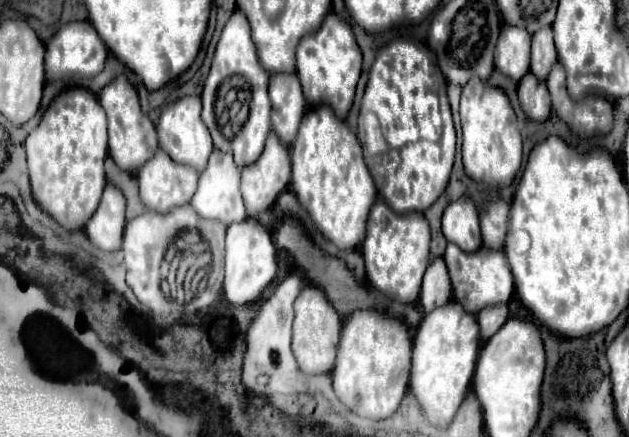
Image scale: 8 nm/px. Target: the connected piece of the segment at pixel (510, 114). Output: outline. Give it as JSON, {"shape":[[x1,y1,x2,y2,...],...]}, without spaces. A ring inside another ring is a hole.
{"shape":[[474,77,462,87,460,97,462,119,462,161,466,173,490,187,502,187,512,183,522,165,522,137,516,127,516,113,508,95,500,87,492,87,486,81]]}

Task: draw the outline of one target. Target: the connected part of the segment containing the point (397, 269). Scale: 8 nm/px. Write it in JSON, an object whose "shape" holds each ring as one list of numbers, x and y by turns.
{"shape":[[378,199,368,215,362,255,366,261,366,279,372,287,402,303,416,301,430,255,430,227,426,217,422,213,400,215,392,211,382,199]]}

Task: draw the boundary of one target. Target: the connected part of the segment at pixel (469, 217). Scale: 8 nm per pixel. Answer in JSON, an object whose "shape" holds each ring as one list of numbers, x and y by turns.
{"shape":[[470,197,452,201,442,217,442,233,448,241,462,247,462,251,476,251,482,245,478,211]]}

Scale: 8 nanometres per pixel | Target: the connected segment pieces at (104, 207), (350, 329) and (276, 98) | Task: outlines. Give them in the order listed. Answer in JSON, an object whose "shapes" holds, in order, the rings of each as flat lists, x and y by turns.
{"shapes":[[[112,183,106,185,102,201,96,213,86,223,84,231,90,241,102,251,116,251,122,245,122,231,124,231,124,209,126,199,118,187]],[[360,309,344,319,336,365,332,369,334,391,354,413,370,419,390,417,408,387,412,335,404,321,376,309]],[[296,73,270,75,270,101,272,101,272,129,282,143,290,145,298,133,298,123,306,111,306,99]]]}

